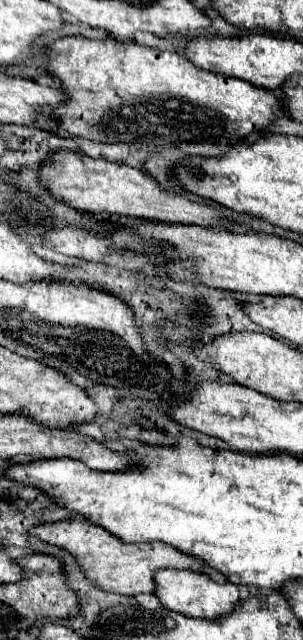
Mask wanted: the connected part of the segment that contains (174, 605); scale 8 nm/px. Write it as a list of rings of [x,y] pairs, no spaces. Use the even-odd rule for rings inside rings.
[[[158,569],[154,571],[154,595],[160,599],[160,603],[172,611],[178,611],[186,617],[222,617],[234,609],[234,605],[240,599],[238,587],[232,583],[216,583],[204,573],[196,571],[180,571],[180,569]]]

